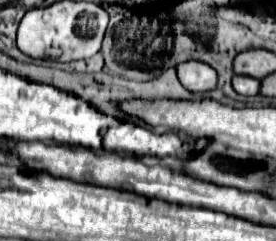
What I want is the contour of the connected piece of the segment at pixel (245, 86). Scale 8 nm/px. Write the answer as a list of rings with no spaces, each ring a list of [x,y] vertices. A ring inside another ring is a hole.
[[[234,76],[232,78],[232,86],[242,96],[256,96],[256,94],[260,94],[260,80],[250,78],[250,76]]]

